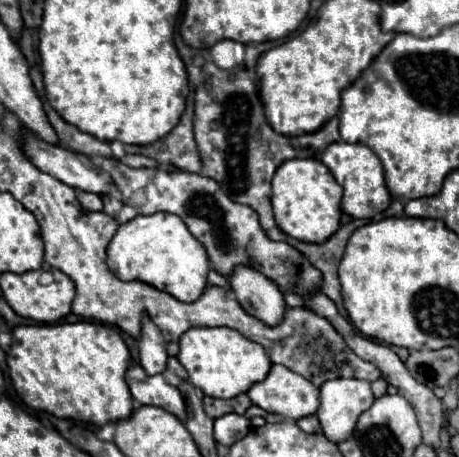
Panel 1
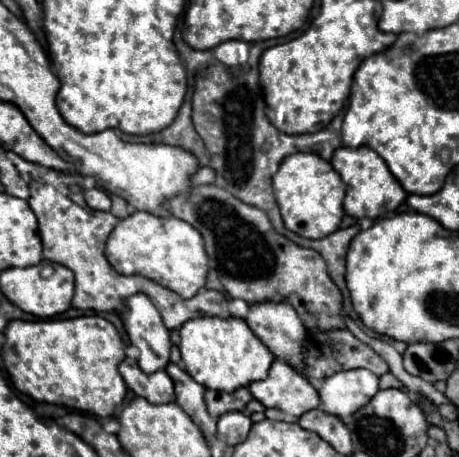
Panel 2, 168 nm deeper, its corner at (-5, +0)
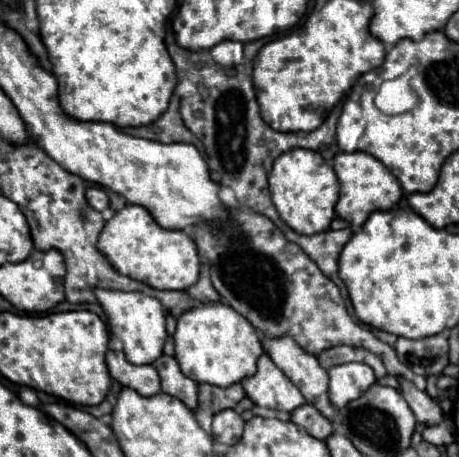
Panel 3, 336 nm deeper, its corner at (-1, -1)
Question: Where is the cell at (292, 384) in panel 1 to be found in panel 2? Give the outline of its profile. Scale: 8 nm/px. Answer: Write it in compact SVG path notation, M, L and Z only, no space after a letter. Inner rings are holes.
M274 360L268 378L252 382L248 388L266 408L278 408L292 416L302 416L320 406L320 396L314 384L284 360Z

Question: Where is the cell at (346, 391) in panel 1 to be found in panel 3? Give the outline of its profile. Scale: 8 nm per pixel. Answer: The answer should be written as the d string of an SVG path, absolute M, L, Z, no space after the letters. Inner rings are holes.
M344 363L328 369L330 375L330 401L342 409L352 399L358 399L372 383L376 383L372 367L366 363Z

